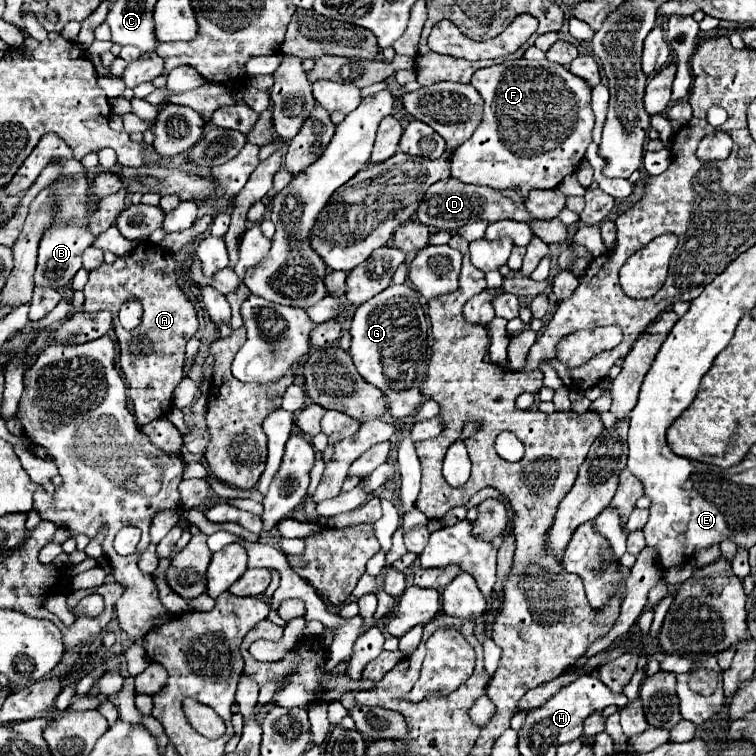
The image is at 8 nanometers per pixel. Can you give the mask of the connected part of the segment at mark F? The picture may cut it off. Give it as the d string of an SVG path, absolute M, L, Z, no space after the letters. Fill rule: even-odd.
M522 57L478 69L472 77L472 87L484 99L484 117L474 135L454 151L452 177L462 183L494 189L520 189L520 195L526 201L532 189L554 189L566 175L576 171L584 159L586 147L592 143L594 127L590 87L584 79L572 75L564 65L552 61L528 61Z

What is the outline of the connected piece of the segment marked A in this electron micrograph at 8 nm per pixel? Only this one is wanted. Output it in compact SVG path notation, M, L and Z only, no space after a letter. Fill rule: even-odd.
M150 241L142 243L132 251L130 257L120 257L112 265L102 263L90 271L83 293L84 311L112 311L114 331L120 347L118 363L128 381L136 423L144 427L146 423L168 415L172 409L172 391L182 381L186 341L198 331L196 309L176 285L176 261L172 255ZM128 297L138 297L144 307L142 323L132 331L126 331L118 321L118 309Z

